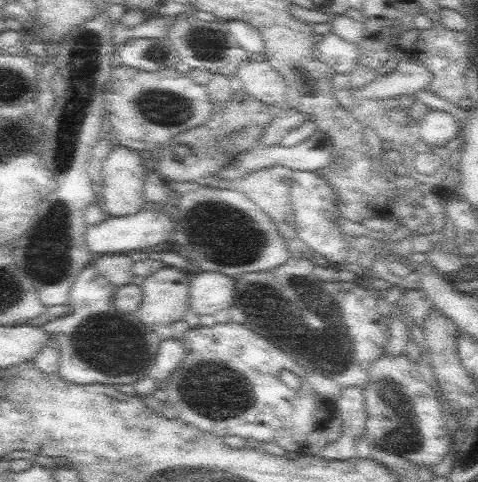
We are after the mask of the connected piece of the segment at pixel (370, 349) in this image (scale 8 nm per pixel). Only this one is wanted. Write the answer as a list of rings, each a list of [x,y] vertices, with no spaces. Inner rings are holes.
[[[289,259],[277,270],[242,274],[235,278],[235,302],[229,308],[234,323],[249,325],[255,333],[275,341],[281,349],[297,359],[315,373],[323,373],[342,389],[361,387],[371,379],[370,367],[373,362],[386,353],[390,338],[388,316],[378,309],[379,292],[363,289],[355,281],[333,281],[327,283],[313,275],[311,259]]]

